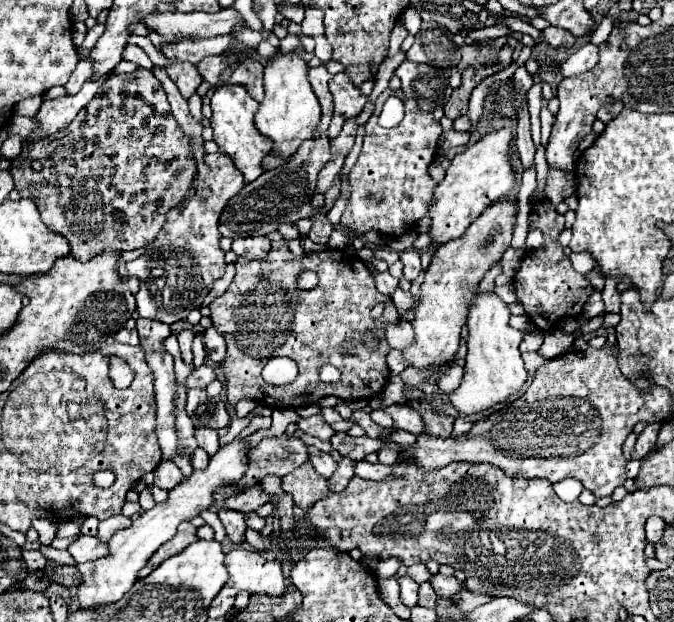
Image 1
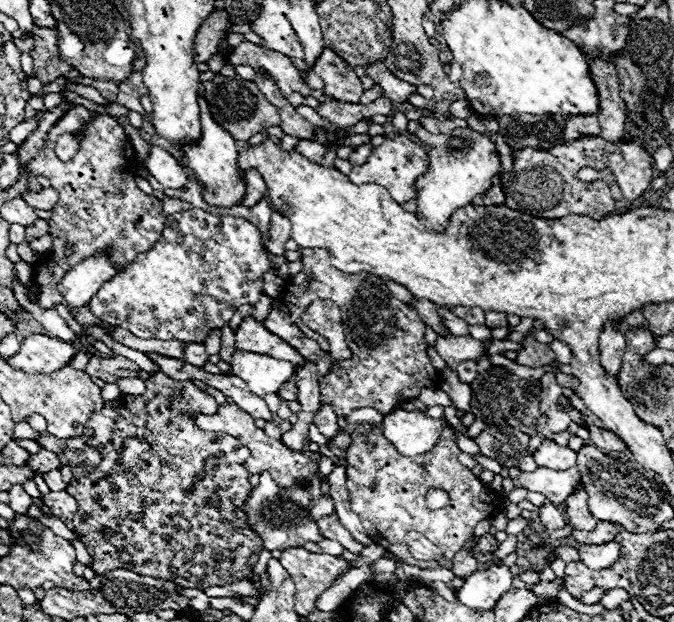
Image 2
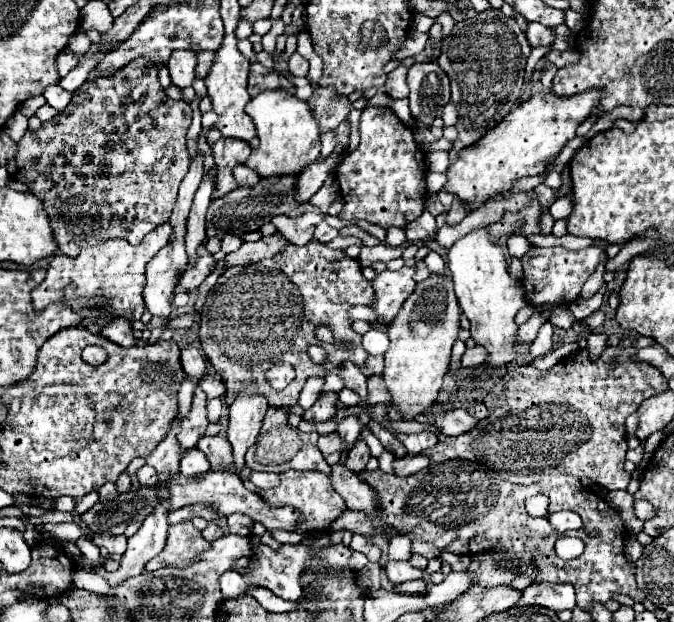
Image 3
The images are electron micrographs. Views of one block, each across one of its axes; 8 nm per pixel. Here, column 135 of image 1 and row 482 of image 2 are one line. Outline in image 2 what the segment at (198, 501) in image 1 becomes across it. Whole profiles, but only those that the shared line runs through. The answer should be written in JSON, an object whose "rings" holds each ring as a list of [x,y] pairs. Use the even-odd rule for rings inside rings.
{"rings":[[[538,466],[534,472],[522,472],[518,476],[518,486],[528,488],[530,492],[544,494],[556,506],[564,504],[564,500],[572,492],[576,492],[576,488],[584,488],[582,474],[576,466],[572,466],[570,470],[550,470]]]}

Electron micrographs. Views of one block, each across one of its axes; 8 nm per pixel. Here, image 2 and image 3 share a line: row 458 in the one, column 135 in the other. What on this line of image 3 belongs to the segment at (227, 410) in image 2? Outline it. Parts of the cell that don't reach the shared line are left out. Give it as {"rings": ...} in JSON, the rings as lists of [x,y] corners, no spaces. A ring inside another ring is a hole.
{"rings":[[[162,224],[150,234],[147,234],[140,246],[130,246],[124,238],[114,238],[100,242],[98,246],[82,250],[76,258],[64,256],[64,254],[54,254],[50,260],[50,266],[46,270],[46,278],[40,286],[32,290],[32,306],[34,312],[42,312],[50,304],[62,302],[64,300],[64,288],[72,284],[76,288],[74,300],[68,300],[68,306],[74,308],[82,318],[92,318],[98,320],[98,326],[110,324],[112,316],[114,318],[126,318],[134,320],[134,312],[138,308],[138,314],[144,312],[144,300],[142,300],[142,288],[146,284],[146,264],[152,260],[152,256],[164,248],[170,242],[172,228],[170,224]],[[90,296],[98,296],[98,308],[88,308],[86,300]]]}

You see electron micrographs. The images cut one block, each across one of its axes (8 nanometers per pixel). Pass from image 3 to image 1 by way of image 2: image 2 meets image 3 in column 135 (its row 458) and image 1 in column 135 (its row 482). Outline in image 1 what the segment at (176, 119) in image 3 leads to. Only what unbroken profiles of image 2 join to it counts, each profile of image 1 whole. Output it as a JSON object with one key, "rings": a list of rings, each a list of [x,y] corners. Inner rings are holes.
{"rings":[[[146,68],[136,72],[110,76],[102,92],[78,112],[72,124],[50,138],[34,142],[28,156],[12,160],[10,174],[22,198],[34,200],[42,222],[68,238],[76,260],[90,260],[106,248],[136,250],[150,244],[164,226],[164,218],[178,204],[192,184],[196,160],[192,156],[192,140],[184,134],[170,112],[170,104],[160,82]]]}

